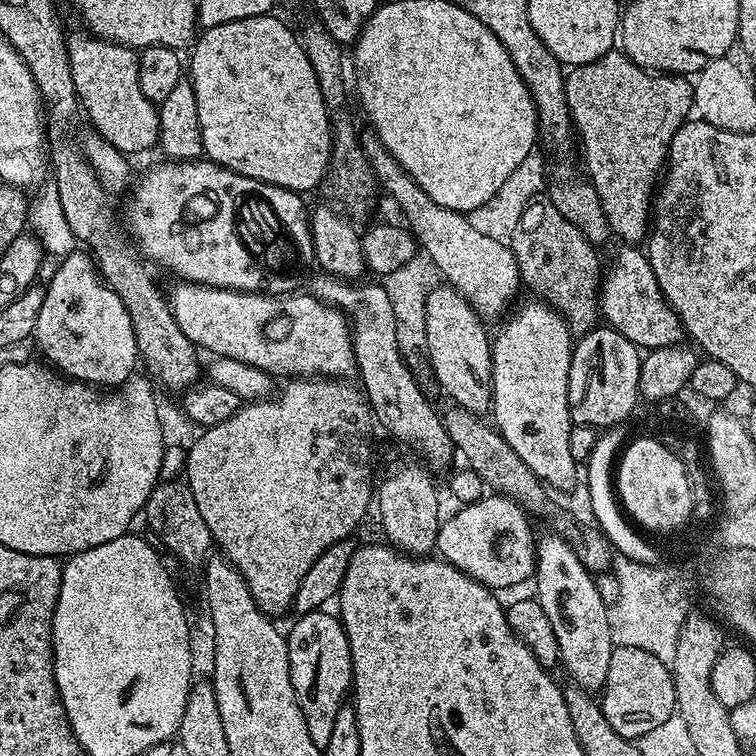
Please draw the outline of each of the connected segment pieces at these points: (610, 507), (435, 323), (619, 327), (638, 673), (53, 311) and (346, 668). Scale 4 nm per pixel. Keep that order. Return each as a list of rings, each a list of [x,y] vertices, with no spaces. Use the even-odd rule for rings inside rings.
[[[616,425],[601,431],[597,435],[590,458],[586,461],[588,490],[590,490],[592,512],[594,512],[595,516],[595,525],[600,529],[607,540],[610,541],[613,549],[619,555],[638,563],[655,565],[656,560],[652,557],[656,554],[653,543],[651,541],[648,543],[646,539],[642,538],[636,532],[638,530],[633,527],[629,519],[625,516],[625,513],[621,510],[617,495],[614,491],[614,471],[619,454],[627,441],[626,429],[627,427],[625,425]]]
[[[437,286],[426,298],[425,330],[427,363],[440,388],[455,403],[483,417],[492,407],[492,340],[485,321],[451,286]]]
[[[620,246],[612,265],[607,265],[600,286],[600,315],[607,327],[620,332],[641,350],[674,347],[686,336],[678,314],[666,302],[658,278],[654,278],[647,255],[636,246]]]
[[[635,646],[613,647],[610,654],[610,674],[599,697],[606,722],[626,739],[635,742],[640,736],[667,725],[676,709],[673,669],[659,661],[654,654]],[[604,696],[604,697],[603,697]]]
[[[75,250],[60,260],[53,280],[46,284],[42,310],[34,333],[35,343],[40,343],[44,351],[43,359],[55,366],[63,375],[93,386],[119,386],[133,375],[135,364],[138,364],[136,339],[126,314],[126,306],[114,294],[111,288],[100,279],[94,260],[87,251]]]
[[[319,610],[295,617],[296,625],[287,629],[288,653],[290,654],[290,682],[294,686],[294,694],[298,706],[302,710],[302,718],[306,718],[306,730],[310,730],[310,739],[314,746],[323,750],[329,745],[330,734],[340,707],[346,704],[352,686],[352,655],[350,642],[340,622],[339,615],[328,613],[328,610]]]

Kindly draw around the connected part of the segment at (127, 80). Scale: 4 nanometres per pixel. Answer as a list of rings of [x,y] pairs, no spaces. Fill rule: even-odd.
[[[91,34],[83,35],[67,37],[68,57],[74,74],[76,97],[80,100],[83,115],[88,115],[92,123],[89,125],[122,153],[155,149],[160,142],[160,113],[157,105],[152,104],[136,86],[139,55],[124,44],[99,40]]]

